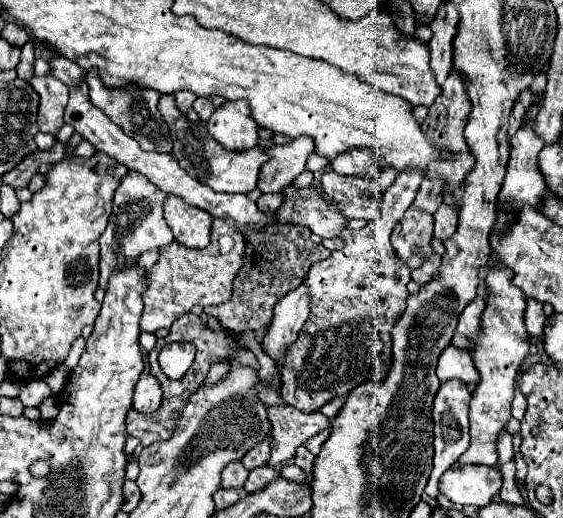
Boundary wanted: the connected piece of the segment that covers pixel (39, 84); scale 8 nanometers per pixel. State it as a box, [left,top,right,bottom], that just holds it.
[29,71,69,133]

